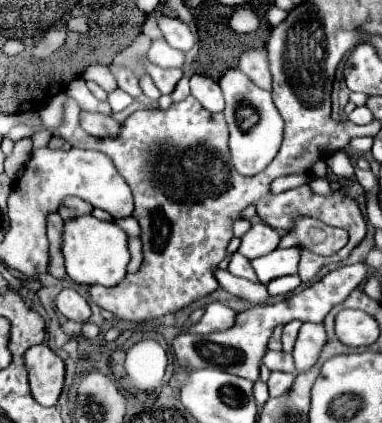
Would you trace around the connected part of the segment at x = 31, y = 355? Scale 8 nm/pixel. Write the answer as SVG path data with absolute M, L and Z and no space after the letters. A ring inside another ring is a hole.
M46 343L30 347L24 353L24 361L28 367L30 389L34 399L44 407L56 405L64 389L64 361Z

